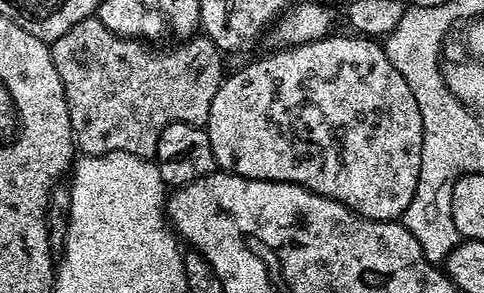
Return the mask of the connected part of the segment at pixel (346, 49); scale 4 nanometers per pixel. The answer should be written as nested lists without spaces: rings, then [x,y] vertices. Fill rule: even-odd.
[[[360,34],[349,36],[325,35],[321,40],[296,44],[293,48],[277,48],[270,56],[261,56],[250,64],[242,66],[222,79],[219,90],[215,90],[215,98],[211,98],[211,110],[207,121],[207,131],[211,150],[215,154],[217,168],[222,172],[233,172],[248,180],[270,180],[271,182],[287,182],[298,184],[320,196],[332,200],[340,200],[357,215],[368,220],[396,221],[411,206],[411,198],[415,198],[415,182],[419,182],[419,162],[423,158],[423,121],[420,118],[419,106],[407,86],[407,78],[387,58],[384,47],[376,39],[366,38]]]

